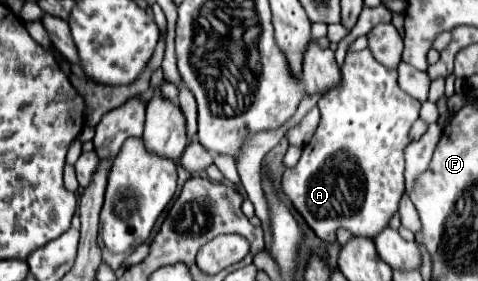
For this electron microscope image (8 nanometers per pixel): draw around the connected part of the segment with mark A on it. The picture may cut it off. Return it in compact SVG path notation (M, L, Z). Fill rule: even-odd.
M369 50L347 54L341 76L339 86L331 88L317 104L321 122L307 148L303 148L297 166L283 172L283 192L315 234L327 242L335 240L337 228L347 228L359 236L375 236L377 230L389 224L405 192L405 148L411 142L409 130L421 110L421 104L397 86L397 70L383 68L383 64L371 58Z

